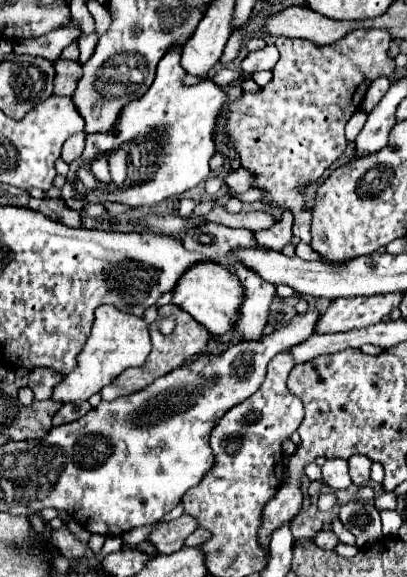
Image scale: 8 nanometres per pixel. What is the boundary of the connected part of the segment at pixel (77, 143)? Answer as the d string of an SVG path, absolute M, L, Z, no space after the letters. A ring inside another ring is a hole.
M78 132L78 134L74 134L74 136L70 136L66 140L66 144L62 146L62 160L64 162L70 164L72 160L76 160L82 154L82 150L84 150L84 138L86 138L86 134Z

